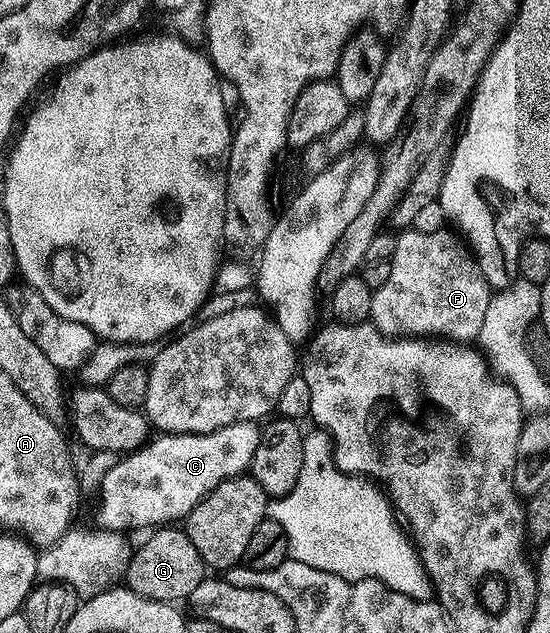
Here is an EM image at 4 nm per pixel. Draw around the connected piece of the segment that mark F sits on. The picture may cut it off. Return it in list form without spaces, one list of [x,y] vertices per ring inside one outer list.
[[[403,229],[398,232],[395,252],[390,258],[389,277],[385,285],[373,291],[370,322],[374,323],[381,334],[388,337],[434,337],[456,345],[467,345],[478,340],[481,325],[485,325],[485,309],[489,309],[493,288],[481,273],[479,262],[475,260],[470,246],[465,245],[454,230],[450,230],[423,233]]]

